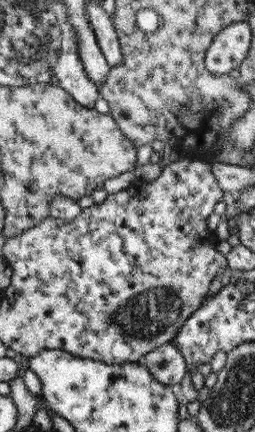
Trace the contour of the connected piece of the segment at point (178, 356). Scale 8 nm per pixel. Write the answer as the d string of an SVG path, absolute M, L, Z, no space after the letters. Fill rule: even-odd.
M164 343L145 354L145 358L146 369L165 386L178 384L184 377L186 361L174 343Z

